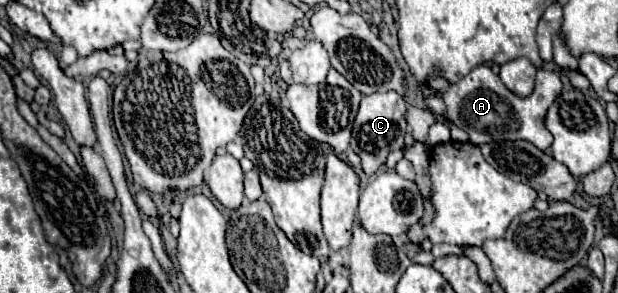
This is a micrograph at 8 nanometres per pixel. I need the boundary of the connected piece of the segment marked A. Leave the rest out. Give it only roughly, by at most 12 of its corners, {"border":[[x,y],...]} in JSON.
{"border":[[488,65],[474,67],[440,97],[442,115],[470,143],[524,139],[546,151],[544,117],[560,95],[554,71],[538,69],[522,99]]}

